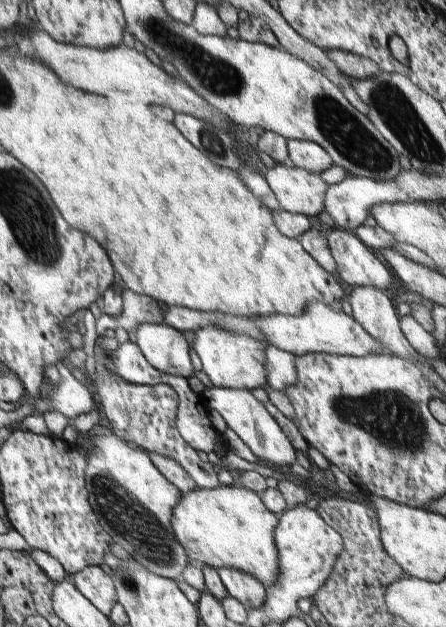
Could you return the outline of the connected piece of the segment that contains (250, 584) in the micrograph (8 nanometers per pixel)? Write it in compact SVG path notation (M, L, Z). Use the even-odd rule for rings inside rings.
M218 567L216 573L228 597L234 597L244 609L258 607L264 601L264 587L250 573L234 567Z

